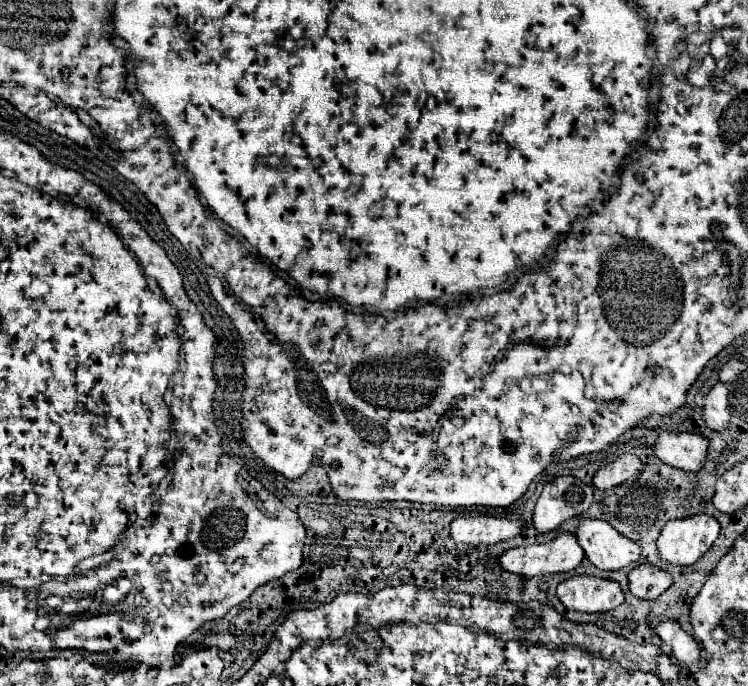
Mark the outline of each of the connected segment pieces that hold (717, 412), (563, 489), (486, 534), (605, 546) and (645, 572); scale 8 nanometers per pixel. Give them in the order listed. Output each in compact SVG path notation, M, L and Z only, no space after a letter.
M717 382L713 386L713 390L705 396L705 408L703 408L703 414L705 414L705 422L711 430L717 430L717 432L723 432L729 428L729 420L731 420L731 406L727 402L727 384L723 382Z
M561 476L545 484L533 514L533 526L539 532L553 532L563 522L581 516L593 502L593 486L583 484L573 476Z
M477 516L455 518L451 522L451 538L457 544L497 544L507 538L515 538L521 532L521 520Z
M583 518L577 528L577 542L589 562L605 572L627 568L641 558L641 548L605 520Z
M649 564L633 568L627 578L629 578L629 592L639 600L655 600L671 586L671 574Z

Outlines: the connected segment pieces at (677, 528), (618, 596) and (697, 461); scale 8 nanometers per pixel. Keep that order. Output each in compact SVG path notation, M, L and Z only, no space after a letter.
M709 514L671 520L657 538L657 550L667 564L691 566L713 546L717 536L719 522Z
M571 576L557 586L557 598L567 610L609 612L623 604L625 594L613 580L595 576Z
M663 432L655 444L659 460L683 472L699 472L707 462L709 440L701 434Z

